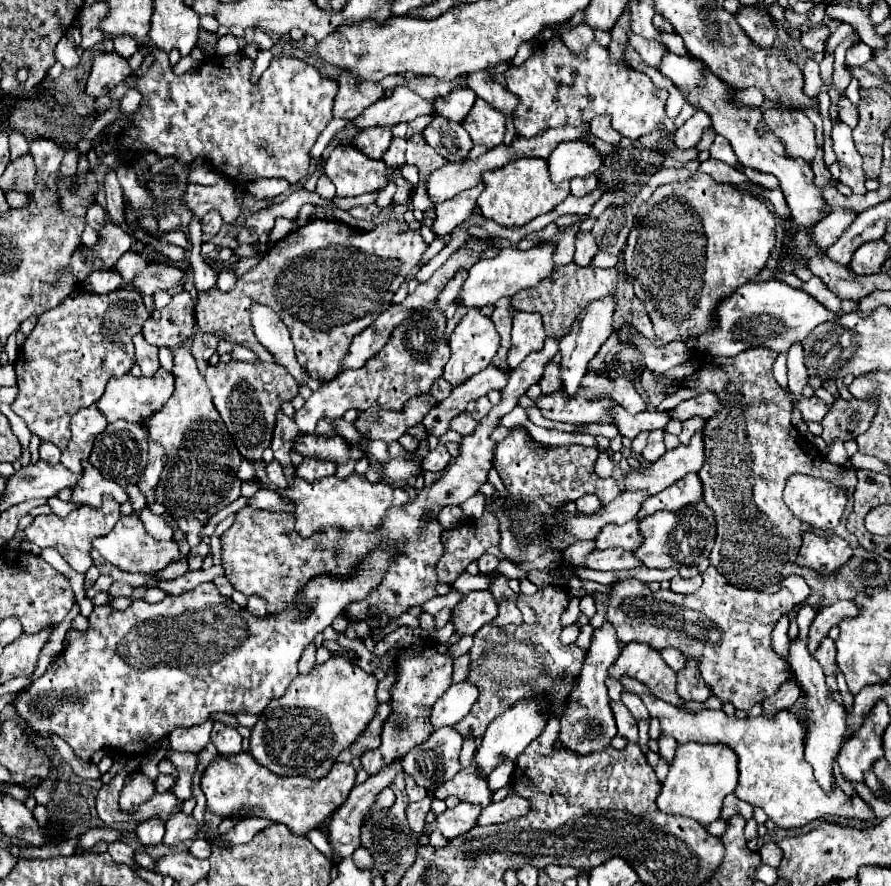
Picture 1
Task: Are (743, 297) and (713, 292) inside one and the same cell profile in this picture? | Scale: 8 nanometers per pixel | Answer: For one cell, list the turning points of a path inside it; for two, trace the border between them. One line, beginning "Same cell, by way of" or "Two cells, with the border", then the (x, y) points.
Two cells, with the border (699, 337), (707, 331), (715, 330), (715, 309), (719, 306), (719, 303), (726, 299), (727, 295), (732, 295), (738, 288), (753, 281)

